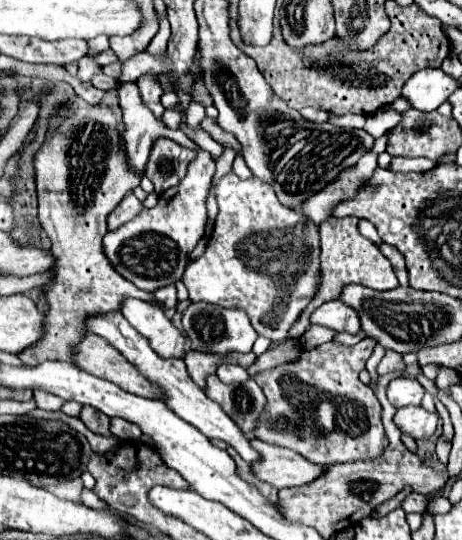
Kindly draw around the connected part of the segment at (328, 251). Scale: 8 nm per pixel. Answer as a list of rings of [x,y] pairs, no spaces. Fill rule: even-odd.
[[[329,217],[319,225],[319,233],[321,233],[321,287],[327,293],[317,293],[315,299],[307,305],[307,309],[299,315],[297,321],[293,323],[293,327],[289,329],[291,339],[303,337],[303,333],[311,325],[309,315],[323,303],[339,299],[339,295],[341,295],[339,291],[345,285],[355,283],[355,285],[363,285],[363,287],[371,287],[371,289],[379,289],[379,291],[395,289],[399,285],[395,279],[395,273],[391,271],[391,263],[387,263],[387,259],[383,257],[379,247],[375,243],[371,243],[369,239],[365,239],[363,235],[359,235],[355,217],[343,217],[343,219]]]

